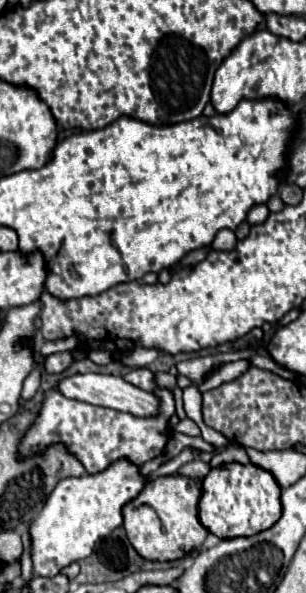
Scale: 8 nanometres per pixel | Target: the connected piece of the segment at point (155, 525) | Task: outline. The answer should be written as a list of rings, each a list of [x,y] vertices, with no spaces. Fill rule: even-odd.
[[[161,476],[145,484],[135,500],[123,508],[125,532],[131,546],[147,560],[179,560],[189,552],[201,548],[209,530],[199,522],[197,504],[201,488],[195,480],[185,476]]]

